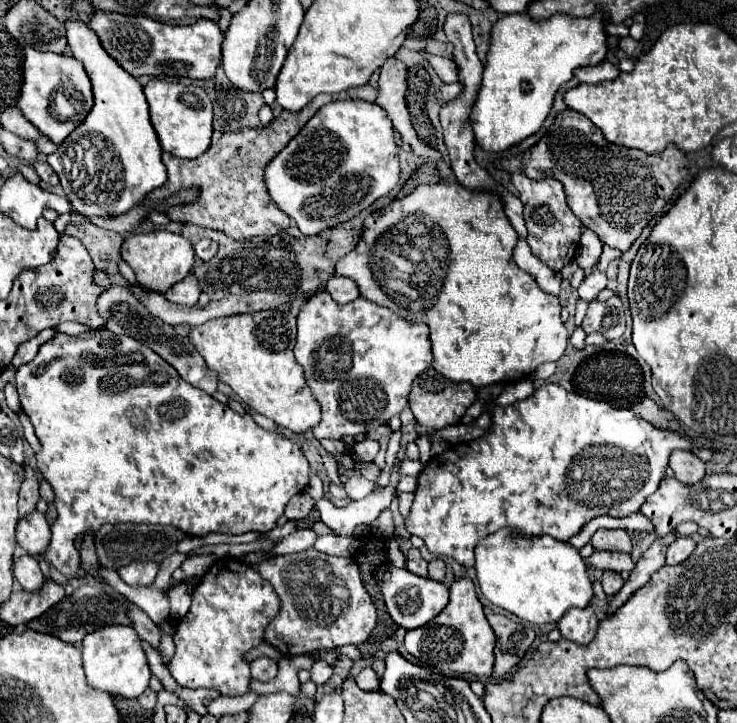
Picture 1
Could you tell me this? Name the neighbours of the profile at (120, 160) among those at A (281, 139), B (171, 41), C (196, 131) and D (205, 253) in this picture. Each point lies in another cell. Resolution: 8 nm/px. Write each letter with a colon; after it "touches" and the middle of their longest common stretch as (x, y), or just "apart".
A: touches (162, 183)
B: touches (107, 52)
C: touches (150, 120)
D: apart

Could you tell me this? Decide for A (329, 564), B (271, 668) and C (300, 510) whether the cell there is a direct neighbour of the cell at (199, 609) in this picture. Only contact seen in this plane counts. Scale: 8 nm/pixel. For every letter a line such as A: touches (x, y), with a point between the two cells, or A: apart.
A: touches (277, 595)
B: touches (250, 670)
C: apart

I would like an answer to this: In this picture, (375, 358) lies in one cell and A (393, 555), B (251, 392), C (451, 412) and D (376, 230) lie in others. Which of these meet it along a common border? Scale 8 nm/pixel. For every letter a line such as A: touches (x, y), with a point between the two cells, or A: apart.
A: apart
B: touches (304, 375)
C: touches (411, 384)
D: touches (405, 321)

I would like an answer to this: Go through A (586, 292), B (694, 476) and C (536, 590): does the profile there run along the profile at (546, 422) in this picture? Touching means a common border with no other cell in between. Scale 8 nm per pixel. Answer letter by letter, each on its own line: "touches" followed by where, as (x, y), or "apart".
A: apart
B: touches (674, 451)
C: touches (518, 530)

